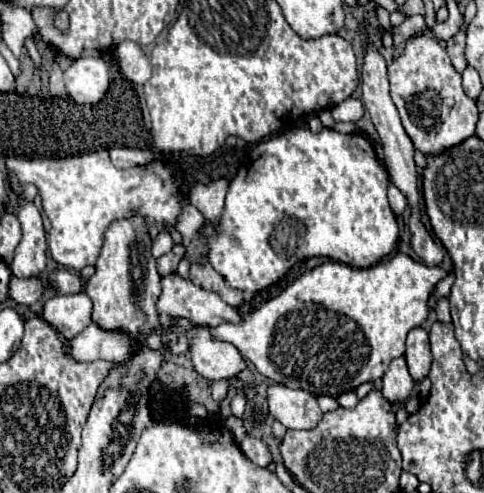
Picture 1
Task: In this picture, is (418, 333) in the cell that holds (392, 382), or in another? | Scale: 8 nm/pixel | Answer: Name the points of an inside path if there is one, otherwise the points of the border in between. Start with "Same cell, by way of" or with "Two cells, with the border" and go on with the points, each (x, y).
Two cells, with the border (405, 355), (410, 376), (412, 376), (417, 385)

